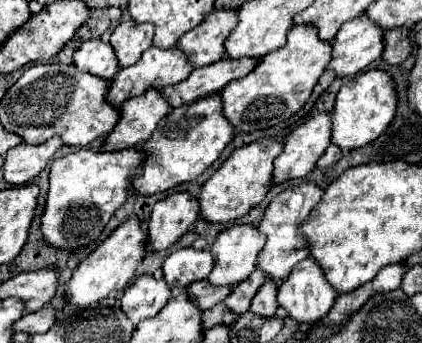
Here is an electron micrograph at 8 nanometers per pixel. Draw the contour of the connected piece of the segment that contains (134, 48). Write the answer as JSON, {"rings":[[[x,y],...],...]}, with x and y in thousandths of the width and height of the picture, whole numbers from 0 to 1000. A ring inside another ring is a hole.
{"rings":[[[315,58],[287,64],[258,111],[263,134],[273,140],[277,175],[291,198],[325,187],[334,157],[358,134],[358,117],[363,70],[325,70]]]}

